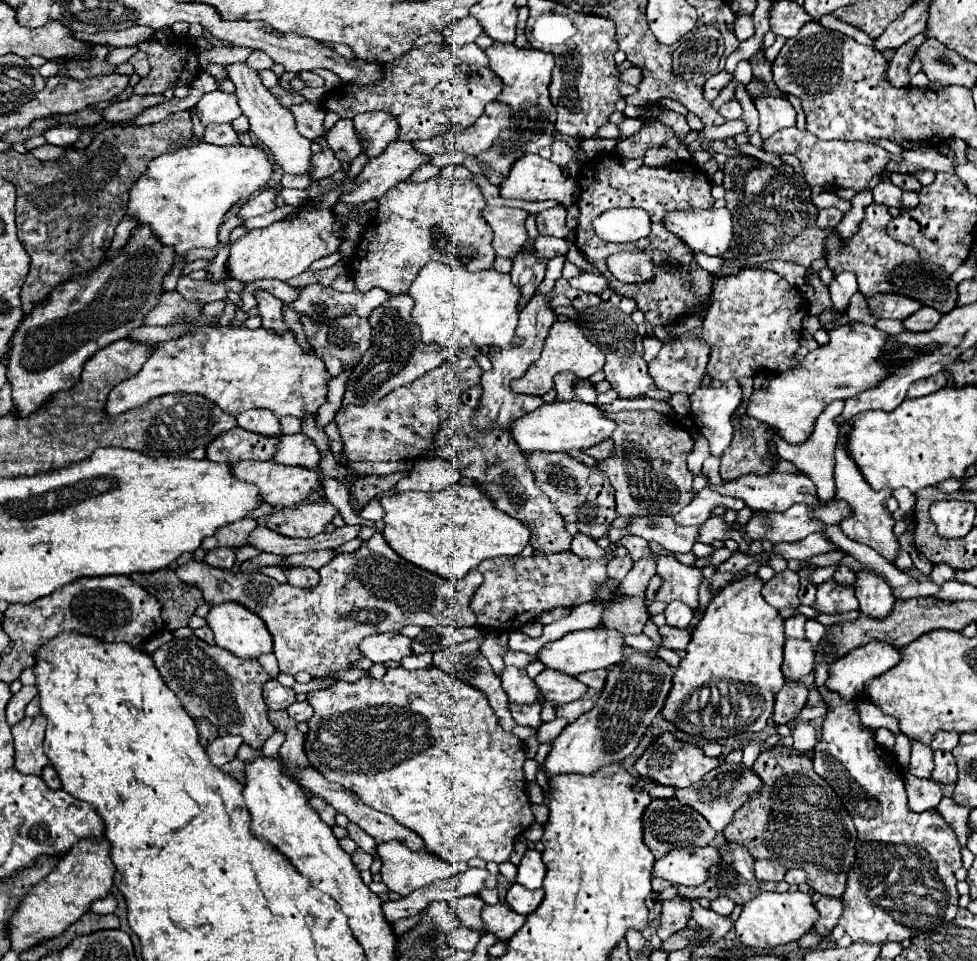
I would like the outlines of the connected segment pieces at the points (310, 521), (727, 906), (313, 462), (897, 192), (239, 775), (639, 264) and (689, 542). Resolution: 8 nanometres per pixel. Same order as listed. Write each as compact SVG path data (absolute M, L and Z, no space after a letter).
M332 503L324 505L296 505L274 511L266 519L266 527L286 535L286 537L314 537L324 531L324 527L338 515L338 509Z
M718 897L711 902L710 908L721 915L732 913L735 903L728 897Z
M304 433L284 435L278 445L278 453L274 455L274 461L284 463L284 465L300 465L300 467L318 471L320 451L316 449L314 441Z
M880 181L874 191L874 203L880 205L888 205L888 207L900 207L900 199L902 199L902 189L896 189L896 185L892 185L890 181Z
M234 759L234 761L230 761L230 763L226 763L224 767L222 767L222 771L224 773L228 773L230 777L234 777L236 781L240 781L242 785L246 783L246 779L244 779L244 761L240 761L240 759Z
M614 253L606 261L610 273L624 283L642 283L652 277L652 259L644 253Z
M670 515L630 517L626 527L630 535L640 535L646 541L654 541L670 553L690 553L692 545L698 541L698 529L698 525L678 525Z

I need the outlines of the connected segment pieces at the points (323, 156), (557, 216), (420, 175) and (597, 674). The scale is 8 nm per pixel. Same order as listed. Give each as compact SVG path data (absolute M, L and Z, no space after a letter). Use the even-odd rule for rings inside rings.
M332 149L320 151L320 153L312 155L312 159L310 159L310 177L314 181L324 179L324 177L328 177L328 175L340 171L340 169L342 169L340 167L340 161L336 159L336 155L334 155Z
M554 205L546 211L540 211L536 217L538 233L540 235L554 235L554 237L566 237L570 229L566 227L566 209L564 205Z
M428 163L428 165L422 165L418 171L414 171L412 177L410 177L410 181L424 181L424 179L434 177L434 175L438 175L438 173L440 173L440 167Z
M606 669L588 671L588 673L580 673L578 679L580 679L584 685L588 685L588 687L592 687L592 689L596 689L596 691L602 691L602 689L604 689L604 681L606 681L606 677L608 677L606 673L608 673Z

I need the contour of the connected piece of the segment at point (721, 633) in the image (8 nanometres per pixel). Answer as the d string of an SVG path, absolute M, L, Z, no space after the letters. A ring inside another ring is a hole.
M744 575L712 597L692 631L686 657L680 661L664 717L678 729L706 739L722 739L742 731L762 731L774 711L774 697L784 687L782 647L784 617L762 597L764 581Z

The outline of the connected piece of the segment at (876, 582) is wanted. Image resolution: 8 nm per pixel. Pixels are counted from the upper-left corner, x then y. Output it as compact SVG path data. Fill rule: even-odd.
M864 569L858 573L856 579L856 597L860 601L860 613L872 617L872 619L884 619L892 613L896 597L890 589L890 585L886 585L886 581Z

